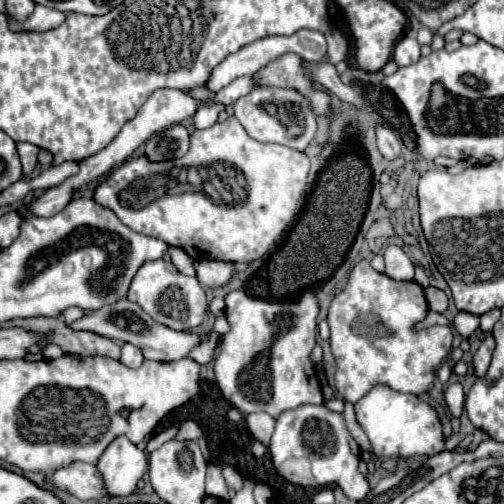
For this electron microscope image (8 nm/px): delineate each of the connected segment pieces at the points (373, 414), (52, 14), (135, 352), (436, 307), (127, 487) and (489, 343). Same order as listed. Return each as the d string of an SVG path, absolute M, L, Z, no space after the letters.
M372 386L356 404L356 418L366 432L374 454L384 458L412 458L412 456L434 456L444 450L444 436L438 414L426 402L414 394L396 392L390 386Z
M38 6L38 10L32 12L30 18L26 18L26 22L14 22L14 18L10 18L6 14L8 26L14 32L22 32L22 30L26 30L26 32L46 32L46 30L58 28L64 22L64 18L66 18L64 12L48 8L48 6Z
M124 344L122 346L122 358L120 358L120 362L126 364L128 368L138 368L144 362L142 350L138 350L134 344Z
M426 290L426 300L428 300L428 304L430 304L430 310L434 310L434 312L446 312L446 308L448 308L448 298L446 298L446 294L444 292L438 292L438 290L432 290L432 292L428 292Z
M118 436L98 458L96 468L110 496L128 496L136 492L136 484L148 466L146 454L126 436Z
M488 334L488 336L482 340L478 352L474 354L474 372L476 372L476 376L484 376L484 374L486 374L486 370L488 370L488 366L490 366L490 360L492 360L494 348L496 348L494 336Z

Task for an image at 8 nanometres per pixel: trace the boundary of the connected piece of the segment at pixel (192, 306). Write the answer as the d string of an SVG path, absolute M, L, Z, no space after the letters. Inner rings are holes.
M166 258L146 262L138 270L138 274L134 276L134 282L130 284L128 300L136 302L146 314L152 316L154 322L158 322L166 328L172 328L172 330L180 330L180 332L196 328L208 312L206 292L200 286L198 278L190 278L190 276L180 274L176 270L176 266Z

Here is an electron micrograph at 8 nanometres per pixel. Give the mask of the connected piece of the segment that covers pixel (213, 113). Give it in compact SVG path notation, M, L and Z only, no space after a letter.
M212 104L212 106L202 106L196 114L194 114L194 126L198 130L202 128L210 128L214 126L214 122L218 120L218 114L224 110L222 104Z

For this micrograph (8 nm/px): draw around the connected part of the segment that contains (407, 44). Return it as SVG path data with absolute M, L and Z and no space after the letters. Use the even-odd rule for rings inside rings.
M404 36L402 40L396 42L392 60L394 60L398 66L410 66L410 64L418 62L418 58L420 58L420 44L416 42L416 38Z

